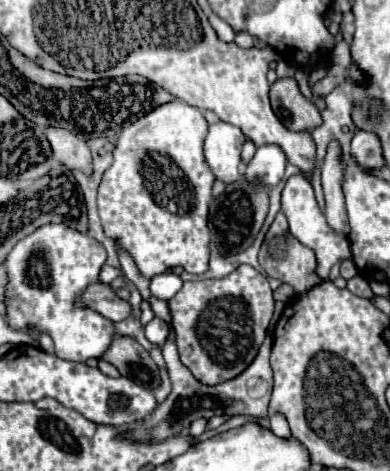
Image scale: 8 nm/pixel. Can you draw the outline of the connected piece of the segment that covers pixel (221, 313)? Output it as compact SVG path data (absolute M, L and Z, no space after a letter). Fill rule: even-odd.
M242 264L232 274L220 280L202 280L202 282L184 282L182 290L168 300L172 314L172 328L176 330L176 346L180 362L194 374L194 378L206 386L228 382L240 376L256 358L258 348L262 346L270 320L274 316L274 298L268 278L256 268Z

